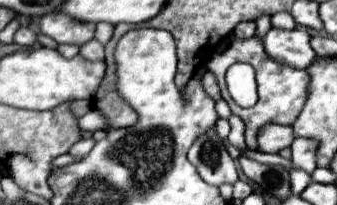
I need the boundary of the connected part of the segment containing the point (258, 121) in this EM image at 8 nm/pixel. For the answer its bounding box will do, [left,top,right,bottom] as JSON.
[207,37,309,149]

